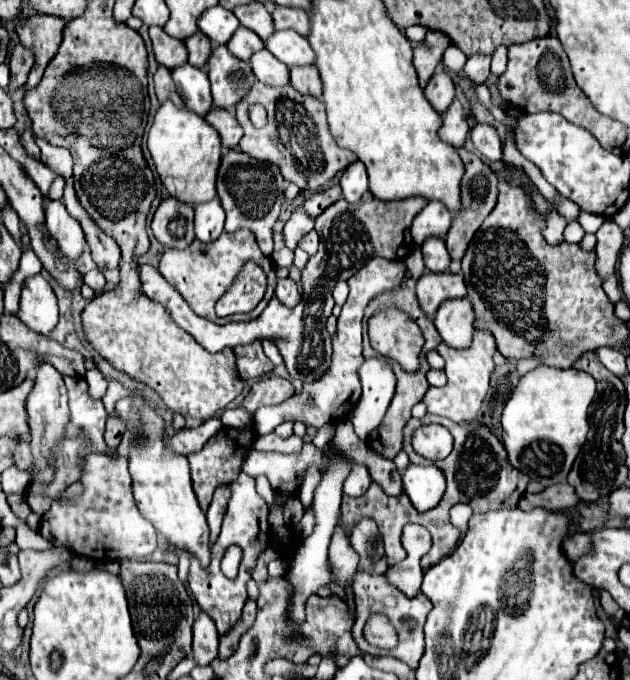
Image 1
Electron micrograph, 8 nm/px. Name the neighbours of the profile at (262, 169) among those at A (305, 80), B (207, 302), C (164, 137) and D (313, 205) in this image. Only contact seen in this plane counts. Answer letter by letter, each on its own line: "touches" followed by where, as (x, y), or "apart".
A: apart
B: touches (254, 236)
C: touches (217, 174)
D: apart

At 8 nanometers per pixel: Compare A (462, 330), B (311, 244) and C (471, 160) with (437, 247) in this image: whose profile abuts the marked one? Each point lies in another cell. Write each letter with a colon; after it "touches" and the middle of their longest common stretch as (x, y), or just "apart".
A: apart
B: apart
C: touches (447, 249)

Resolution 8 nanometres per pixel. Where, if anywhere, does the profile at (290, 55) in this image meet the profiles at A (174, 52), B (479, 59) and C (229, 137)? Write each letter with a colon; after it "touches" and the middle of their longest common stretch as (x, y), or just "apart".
A: apart
B: apart
C: apart

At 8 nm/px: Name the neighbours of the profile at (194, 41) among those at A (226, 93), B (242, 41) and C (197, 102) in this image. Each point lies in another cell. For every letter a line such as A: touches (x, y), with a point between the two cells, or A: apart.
A: touches (209, 56)
B: apart
C: touches (194, 65)

